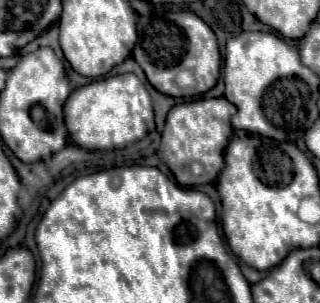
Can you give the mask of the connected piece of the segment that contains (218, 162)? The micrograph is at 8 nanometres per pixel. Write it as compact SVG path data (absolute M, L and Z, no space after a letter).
M224 97L220 99L198 99L192 103L180 103L174 105L166 117L164 130L160 132L160 164L164 163L173 174L178 185L194 188L197 186L212 184L218 178L218 173L224 167L224 149L230 141L232 135L232 125L230 117L236 113L236 107L226 101Z

